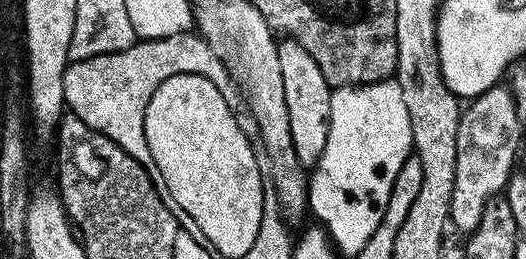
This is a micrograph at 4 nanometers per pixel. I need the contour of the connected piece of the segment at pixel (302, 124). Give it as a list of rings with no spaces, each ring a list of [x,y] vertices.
[[[293,49],[291,52],[286,52],[283,60],[286,62],[285,70],[282,71],[284,100],[290,118],[294,151],[300,164],[316,164],[325,154],[325,142],[331,138],[329,133],[329,114],[333,108],[331,88],[320,72],[318,64],[307,54]]]

